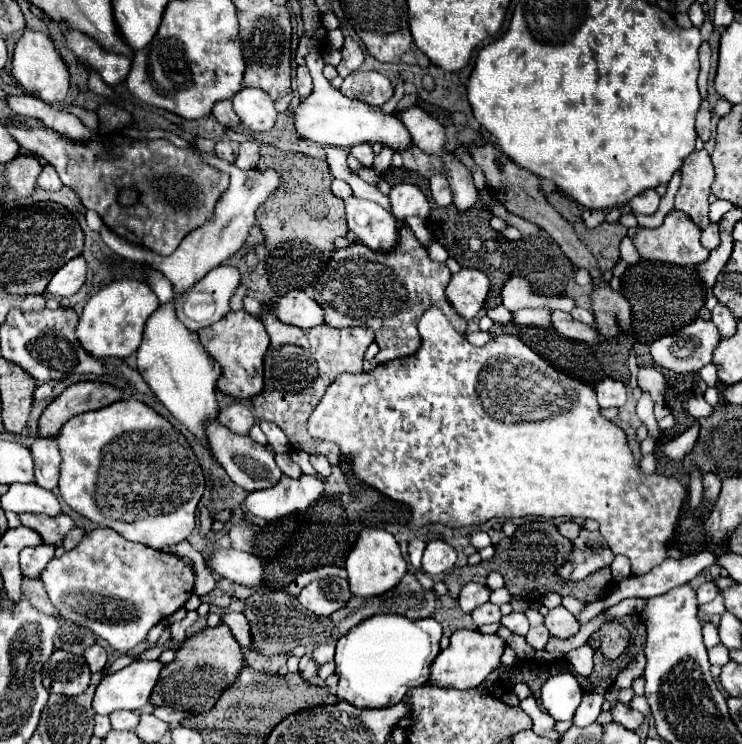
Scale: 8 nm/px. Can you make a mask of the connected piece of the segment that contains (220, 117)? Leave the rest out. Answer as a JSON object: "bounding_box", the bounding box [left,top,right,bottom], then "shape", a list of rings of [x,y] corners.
{"bounding_box":[212,100,240,128],"shape":[[[220,100],[220,104],[214,104],[212,114],[214,114],[214,118],[216,118],[220,124],[224,124],[224,126],[228,126],[228,128],[236,128],[236,126],[240,124],[240,118],[236,116],[230,100]]]}

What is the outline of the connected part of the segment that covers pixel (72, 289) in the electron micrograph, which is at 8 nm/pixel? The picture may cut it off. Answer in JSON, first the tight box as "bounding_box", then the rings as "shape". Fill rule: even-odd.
{"bounding_box":[46,256,86,298],"shape":[[[76,256],[52,276],[46,292],[56,298],[70,298],[82,288],[84,280],[86,280],[86,260],[82,256]]]}

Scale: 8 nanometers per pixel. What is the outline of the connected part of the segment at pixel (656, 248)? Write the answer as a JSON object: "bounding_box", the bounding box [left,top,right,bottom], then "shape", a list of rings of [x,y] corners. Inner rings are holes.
{"bounding_box":[634,210,708,266],"shape":[[[680,210],[668,212],[662,226],[658,228],[638,228],[634,236],[634,246],[638,254],[646,260],[658,260],[678,266],[696,266],[708,258],[708,250],[700,244],[700,228],[692,222],[688,214]]]}

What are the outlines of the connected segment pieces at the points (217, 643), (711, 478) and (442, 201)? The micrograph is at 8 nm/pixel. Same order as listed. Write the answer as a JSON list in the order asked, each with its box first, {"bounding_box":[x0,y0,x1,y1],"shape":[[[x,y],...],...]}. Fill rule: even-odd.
[{"bounding_box":[150,624,244,712],"shape":[[[226,624],[214,628],[204,628],[198,634],[186,638],[184,646],[178,650],[176,660],[166,664],[160,672],[160,682],[152,690],[150,702],[154,706],[172,706],[188,712],[208,712],[214,708],[218,698],[230,684],[238,678],[244,666],[242,648],[232,636]]]},{"bounding_box":[704,472,722,502],"shape":[[[708,472],[704,476],[704,498],[710,500],[710,502],[716,502],[716,496],[720,494],[720,484],[722,484],[720,478],[716,474]]]},{"bounding_box":[430,174,452,206],"shape":[[[436,174],[430,178],[430,194],[438,206],[448,206],[452,202],[450,184],[444,174]]]}]

